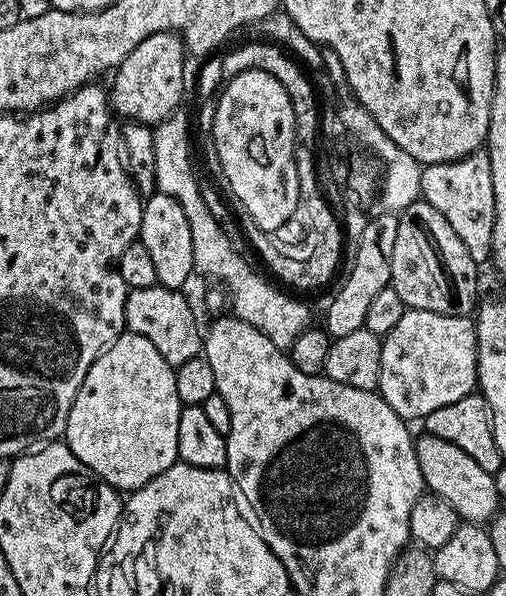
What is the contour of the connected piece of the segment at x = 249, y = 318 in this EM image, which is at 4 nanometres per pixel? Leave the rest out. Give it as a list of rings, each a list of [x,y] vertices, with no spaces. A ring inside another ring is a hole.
[[[184,112],[171,114],[154,130],[154,168],[156,169],[157,191],[166,196],[174,196],[186,212],[186,221],[190,224],[190,240],[194,240],[194,264],[199,273],[208,278],[217,278],[219,285],[226,291],[226,298],[232,301],[231,313],[246,324],[258,328],[270,344],[282,351],[292,349],[294,340],[309,329],[308,310],[296,298],[283,294],[276,286],[271,286],[260,274],[252,271],[252,266],[236,251],[234,243],[228,239],[226,231],[220,227],[218,219],[212,215],[204,194],[200,191],[200,182],[192,171],[192,150],[188,147],[188,118]]]

